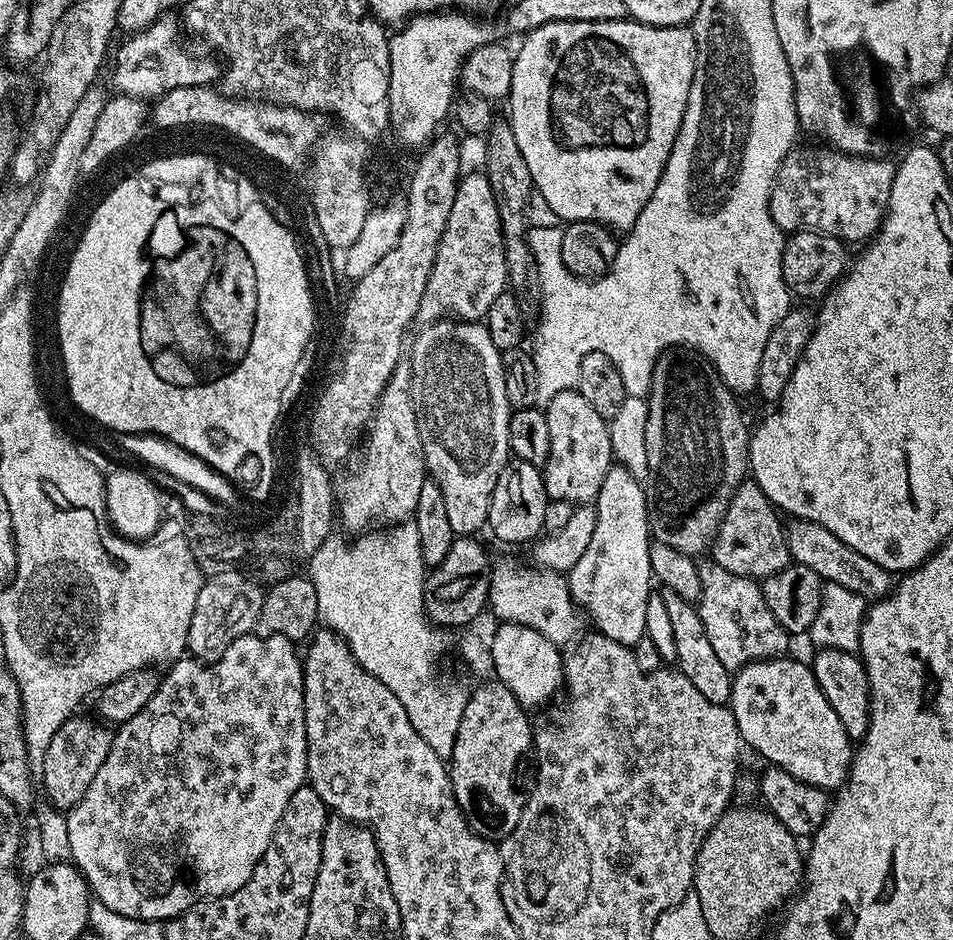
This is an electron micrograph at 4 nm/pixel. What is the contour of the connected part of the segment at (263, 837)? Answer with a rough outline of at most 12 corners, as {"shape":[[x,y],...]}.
{"shape":[[285,636],[181,658],[65,820],[91,895],[246,886],[306,783]]}

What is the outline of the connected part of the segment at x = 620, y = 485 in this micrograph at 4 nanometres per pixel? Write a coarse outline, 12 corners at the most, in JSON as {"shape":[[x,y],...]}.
{"shape":[[624,467],[594,501],[571,599],[603,636],[645,639],[650,500]]}

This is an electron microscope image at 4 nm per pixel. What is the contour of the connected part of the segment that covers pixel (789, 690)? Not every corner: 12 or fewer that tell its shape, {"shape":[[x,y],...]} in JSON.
{"shape":[[805,661],[735,673],[740,739],[769,765],[839,789],[848,739]]}

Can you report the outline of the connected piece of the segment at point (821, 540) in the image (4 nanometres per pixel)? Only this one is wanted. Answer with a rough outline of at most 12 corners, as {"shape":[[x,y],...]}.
{"shape":[[789,519],[788,554],[821,581],[880,598],[893,577],[826,526]]}

